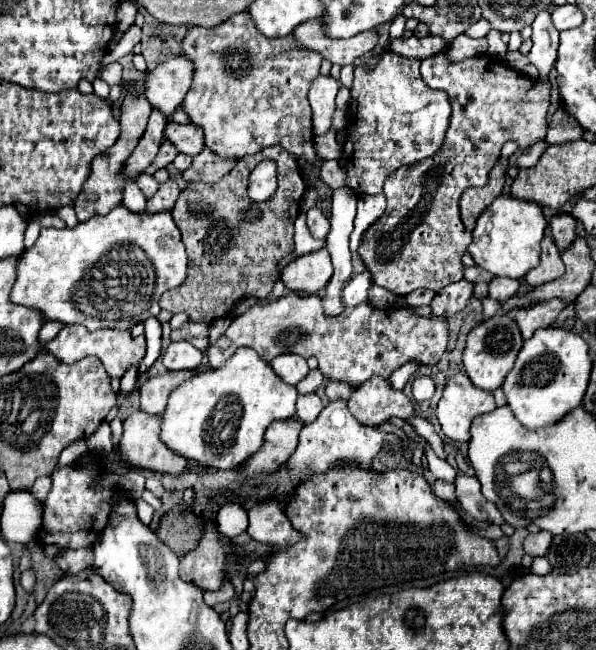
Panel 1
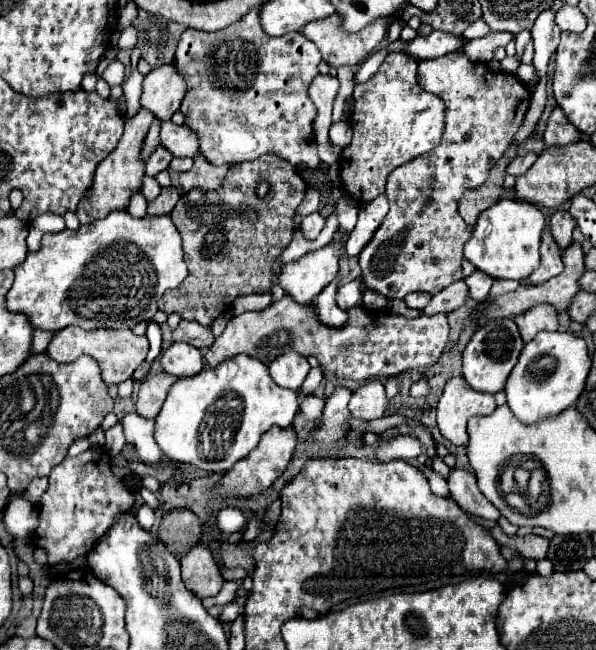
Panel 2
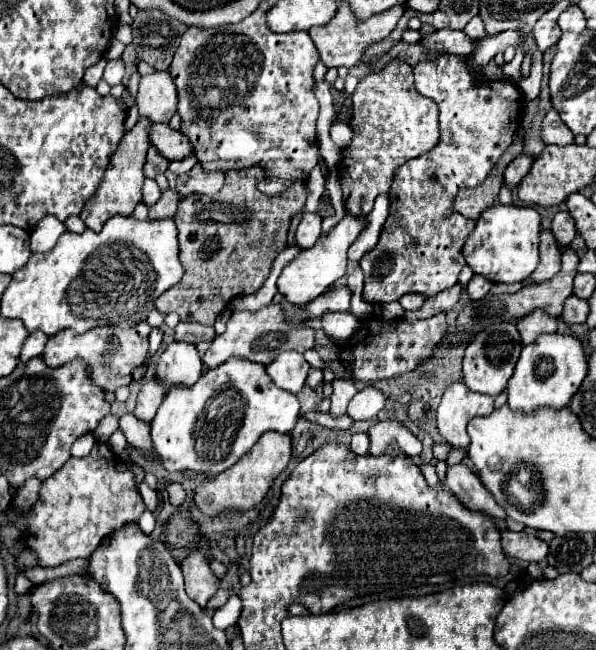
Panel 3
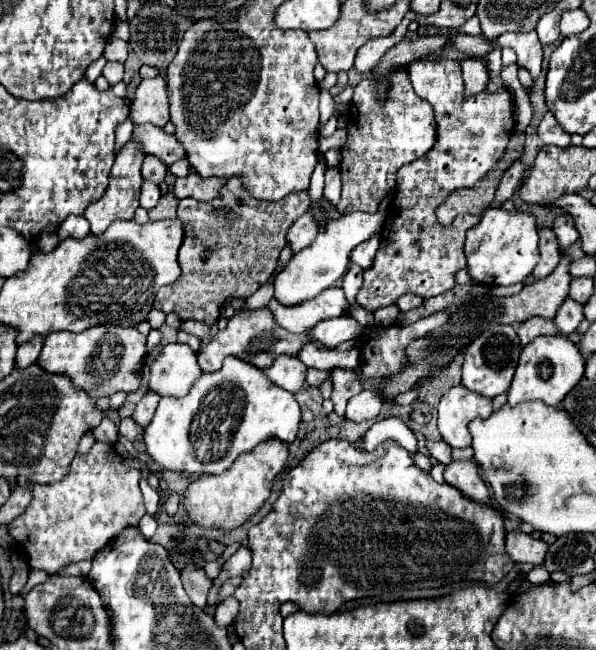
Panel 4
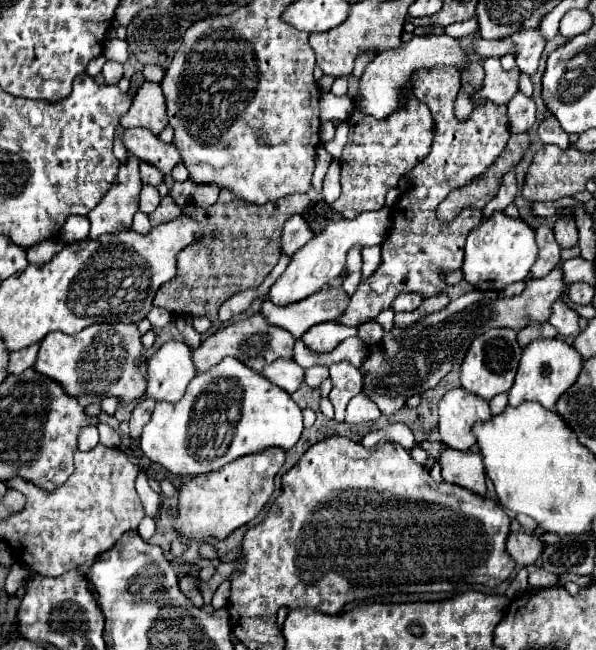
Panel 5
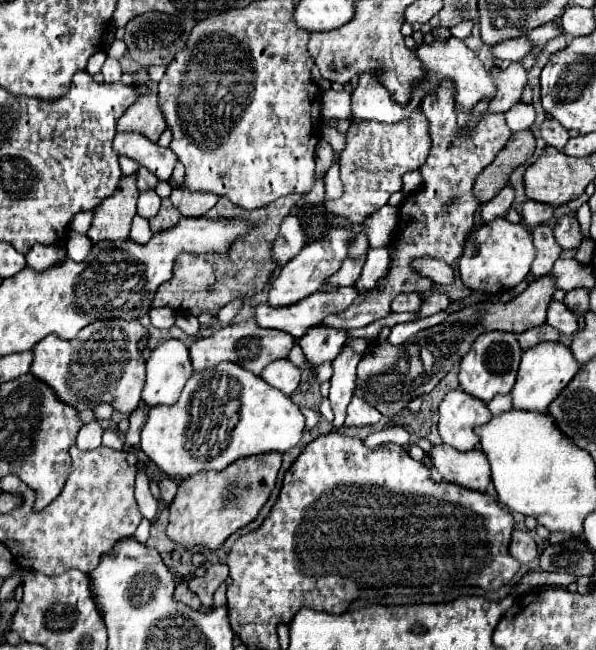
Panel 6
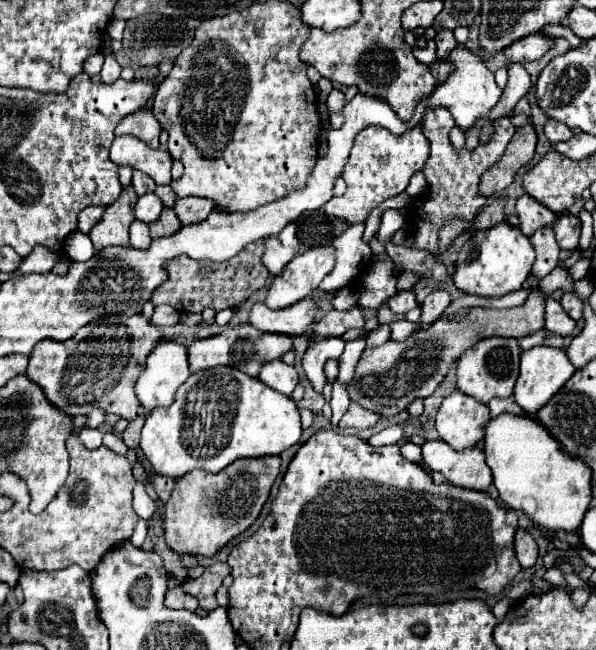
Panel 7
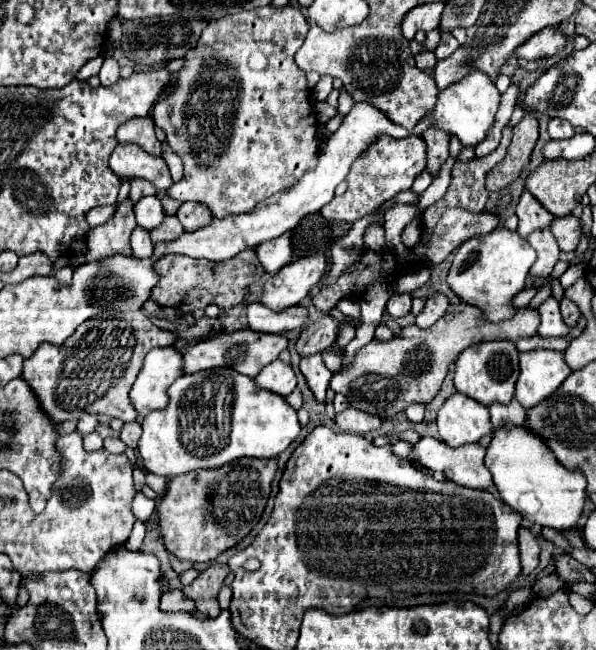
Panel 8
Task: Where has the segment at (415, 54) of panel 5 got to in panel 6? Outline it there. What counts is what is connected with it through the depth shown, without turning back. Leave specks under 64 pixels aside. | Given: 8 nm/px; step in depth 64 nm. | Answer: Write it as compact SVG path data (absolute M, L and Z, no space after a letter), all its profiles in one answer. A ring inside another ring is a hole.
M448 38L446 42L432 42L422 44L416 50L416 56L422 60L422 64L428 70L428 80L434 84L440 84L444 80L450 80L454 84L454 108L462 112L470 112L480 100L492 100L496 96L496 84L490 76L490 72L484 68L480 58L458 38ZM364 74L358 82L358 88L352 92L352 108L350 122L360 120L376 120L384 124L398 124L416 110L410 102L408 106L400 106L390 98L390 92L382 88L372 74Z

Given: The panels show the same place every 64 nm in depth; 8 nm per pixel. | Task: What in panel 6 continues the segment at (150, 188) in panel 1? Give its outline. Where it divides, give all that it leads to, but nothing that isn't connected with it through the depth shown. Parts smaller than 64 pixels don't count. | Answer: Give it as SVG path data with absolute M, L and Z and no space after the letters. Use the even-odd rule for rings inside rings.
M148 190L148 192L142 192L140 198L138 198L138 216L150 220L156 216L156 212L160 210L160 196L154 192L154 190Z

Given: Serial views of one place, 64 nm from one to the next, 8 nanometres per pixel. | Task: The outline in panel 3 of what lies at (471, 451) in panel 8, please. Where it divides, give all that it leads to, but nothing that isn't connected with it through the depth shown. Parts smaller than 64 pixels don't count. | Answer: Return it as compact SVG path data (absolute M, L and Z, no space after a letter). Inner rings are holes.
M466 464L448 466L448 474L444 478L444 484L450 488L450 492L454 496L458 496L458 500L466 508L486 512L486 514L490 514L496 520L504 520L506 518L504 508L500 508L492 500L492 494L484 488L484 484L480 484L480 478L476 476L476 472L472 468L468 468Z

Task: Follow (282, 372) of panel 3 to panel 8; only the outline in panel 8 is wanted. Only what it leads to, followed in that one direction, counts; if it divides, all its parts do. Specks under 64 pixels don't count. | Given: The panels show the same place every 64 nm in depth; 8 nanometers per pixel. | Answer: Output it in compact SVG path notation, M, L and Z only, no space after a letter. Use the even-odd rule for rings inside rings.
M274 360L272 364L262 368L262 372L254 378L254 382L262 390L288 396L296 388L296 374L290 364L284 364L282 360Z

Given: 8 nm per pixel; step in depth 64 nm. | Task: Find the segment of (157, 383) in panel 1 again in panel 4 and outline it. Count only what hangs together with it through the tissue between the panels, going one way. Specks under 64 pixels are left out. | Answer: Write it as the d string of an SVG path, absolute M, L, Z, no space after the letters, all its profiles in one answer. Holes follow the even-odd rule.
M146 392L144 398L136 404L136 410L132 414L132 420L138 424L138 426L148 426L152 416L154 416L154 410L156 410L156 404L158 404L160 396L156 392Z

